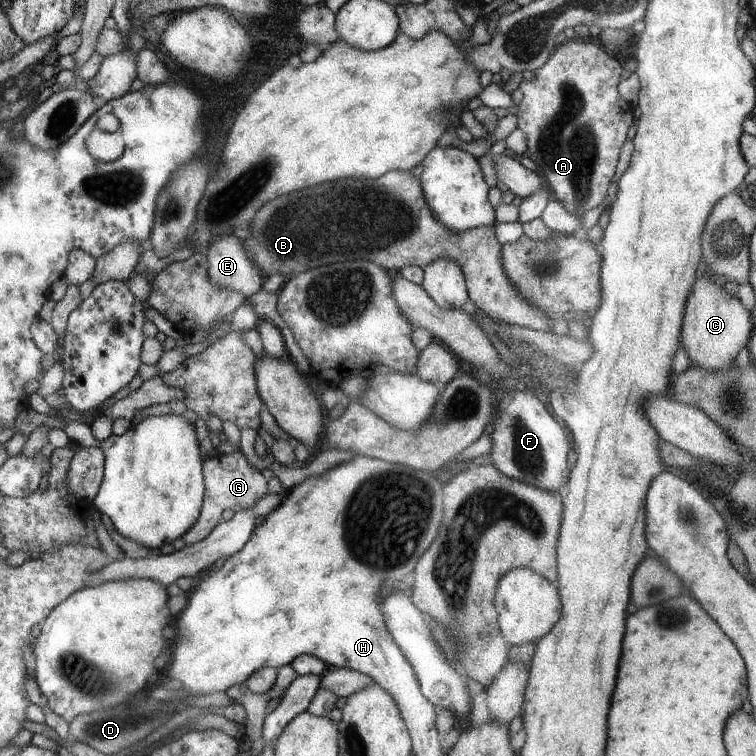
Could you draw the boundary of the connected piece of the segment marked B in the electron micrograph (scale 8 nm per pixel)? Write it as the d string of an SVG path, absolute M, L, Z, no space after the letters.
M388 171L377 179L326 181L314 188L272 199L256 211L252 222L246 226L250 236L241 241L247 256L266 278L279 272L287 279L304 270L340 261L372 261L389 272L398 273L404 266L415 264L424 270L434 261L451 259L462 269L469 299L480 311L498 322L551 331L548 327L550 316L524 299L510 282L502 264L502 245L496 238L495 226L451 231L431 215L418 176L412 176L408 171Z

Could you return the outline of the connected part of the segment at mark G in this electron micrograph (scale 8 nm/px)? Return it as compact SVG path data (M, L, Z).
M241 450L232 454L220 454L212 456L203 463L203 477L205 480L205 493L203 505L198 520L182 536L186 545L193 545L206 538L214 527L220 523L221 514L226 509L234 512L249 509L267 494L268 482L259 470L250 466L247 458Z

